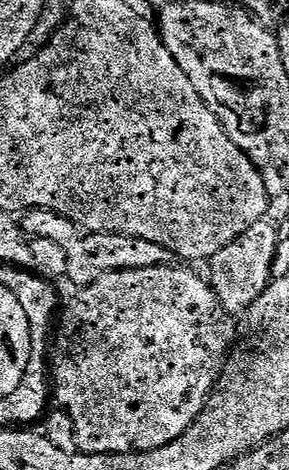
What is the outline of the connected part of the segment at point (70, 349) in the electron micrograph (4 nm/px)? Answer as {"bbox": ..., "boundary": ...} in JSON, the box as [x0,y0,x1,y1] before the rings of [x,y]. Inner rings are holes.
{"bbox":[53,259,237,453],"boundary":[[[154,259],[148,260],[141,265],[126,265],[120,269],[111,269],[107,273],[97,275],[93,279],[88,281],[78,282],[67,294],[63,297],[63,302],[58,302],[57,308],[53,313],[53,325],[57,330],[57,336],[53,341],[53,397],[57,400],[58,408],[66,411],[69,415],[69,419],[73,419],[73,431],[77,431],[77,450],[81,453],[144,453],[150,449],[156,449],[157,447],[165,447],[165,443],[173,443],[173,439],[177,439],[185,432],[188,427],[197,419],[197,415],[207,405],[207,398],[211,396],[211,390],[215,388],[223,371],[223,366],[226,365],[229,354],[233,349],[233,342],[237,337],[237,330],[235,322],[229,314],[225,311],[221,311],[221,307],[217,307],[217,303],[213,303],[213,299],[209,295],[209,291],[203,285],[203,278],[198,272],[190,273],[188,266],[183,263],[176,263],[171,259]]]}

